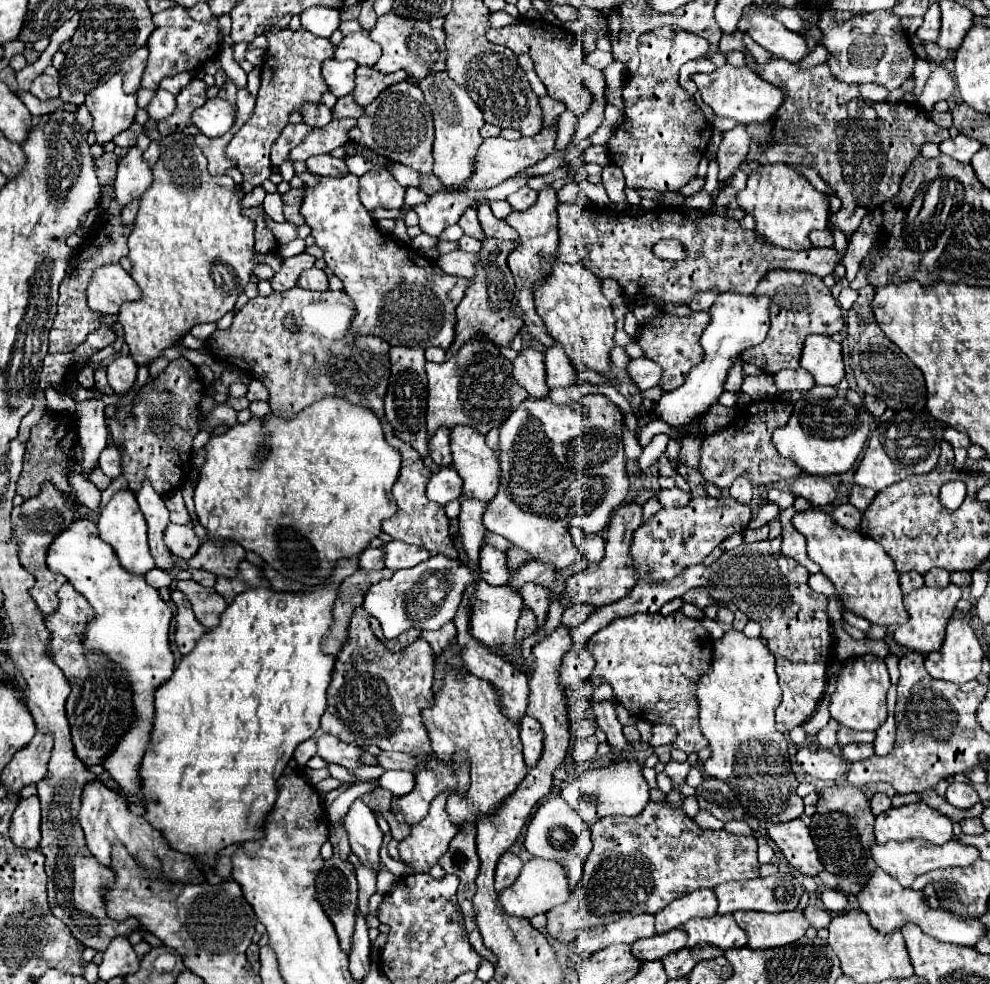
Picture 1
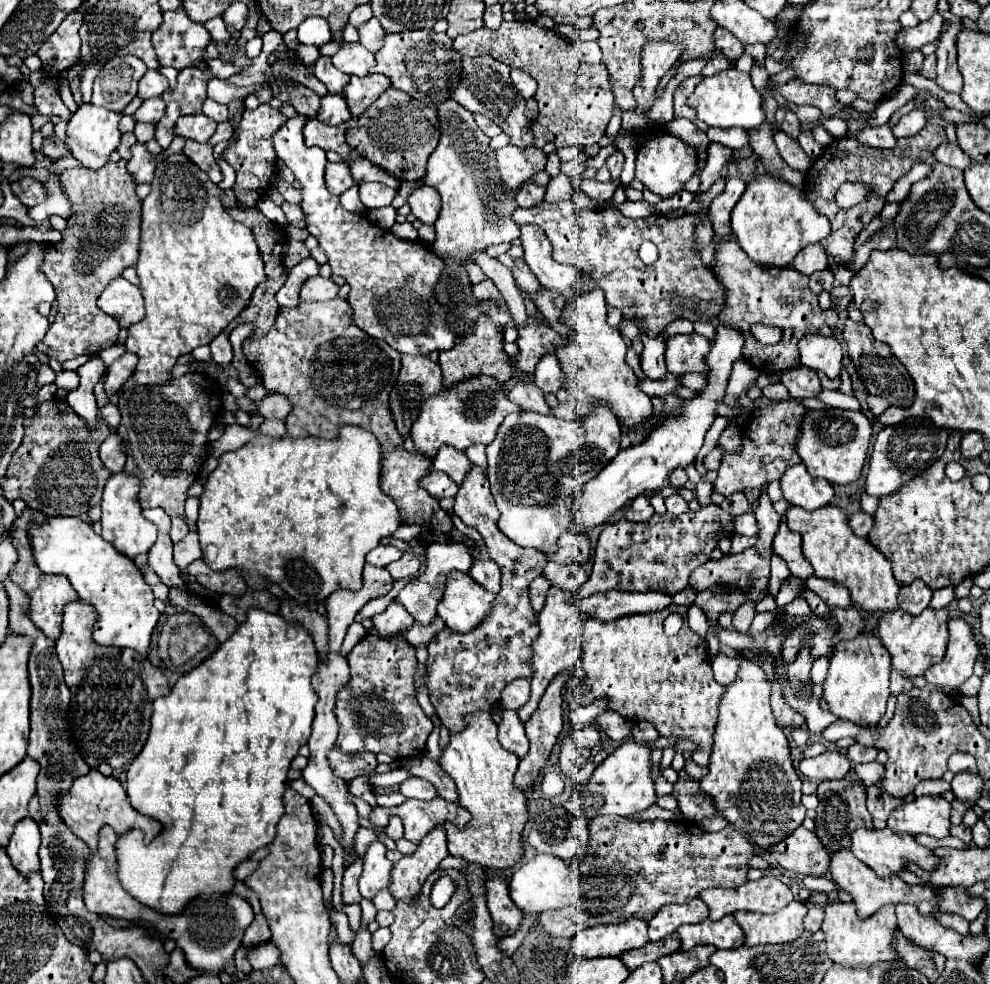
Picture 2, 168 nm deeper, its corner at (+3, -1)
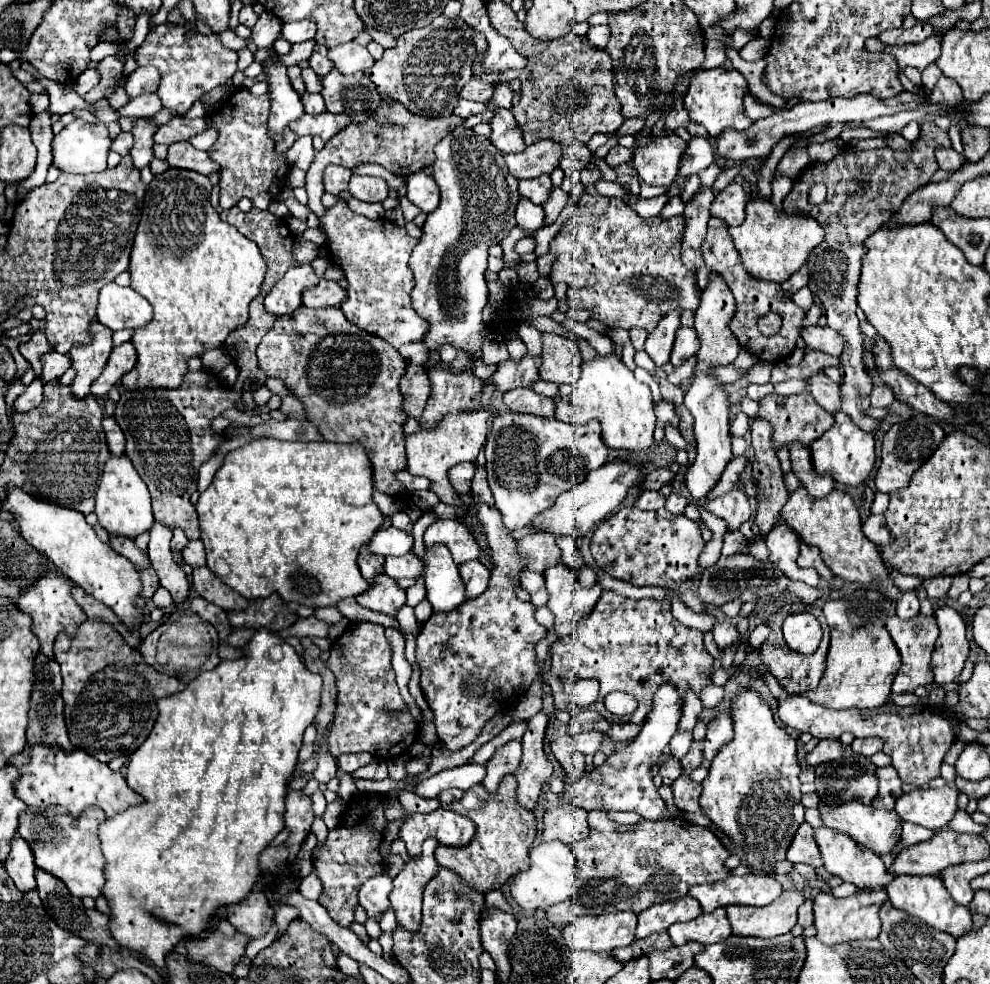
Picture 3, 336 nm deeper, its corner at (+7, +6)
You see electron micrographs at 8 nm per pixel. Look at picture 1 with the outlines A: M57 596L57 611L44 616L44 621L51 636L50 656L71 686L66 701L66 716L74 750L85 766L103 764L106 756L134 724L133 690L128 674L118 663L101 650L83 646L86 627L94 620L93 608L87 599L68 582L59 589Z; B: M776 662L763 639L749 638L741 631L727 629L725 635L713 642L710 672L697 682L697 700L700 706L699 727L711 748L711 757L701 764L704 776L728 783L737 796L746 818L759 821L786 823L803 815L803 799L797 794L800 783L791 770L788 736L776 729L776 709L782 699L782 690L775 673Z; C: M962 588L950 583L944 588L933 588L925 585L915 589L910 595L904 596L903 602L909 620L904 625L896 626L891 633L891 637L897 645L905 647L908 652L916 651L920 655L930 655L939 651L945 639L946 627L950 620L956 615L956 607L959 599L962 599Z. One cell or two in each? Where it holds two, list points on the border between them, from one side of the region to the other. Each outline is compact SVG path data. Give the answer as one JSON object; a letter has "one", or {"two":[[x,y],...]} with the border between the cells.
{"A":"one","B":"one","C":"one"}

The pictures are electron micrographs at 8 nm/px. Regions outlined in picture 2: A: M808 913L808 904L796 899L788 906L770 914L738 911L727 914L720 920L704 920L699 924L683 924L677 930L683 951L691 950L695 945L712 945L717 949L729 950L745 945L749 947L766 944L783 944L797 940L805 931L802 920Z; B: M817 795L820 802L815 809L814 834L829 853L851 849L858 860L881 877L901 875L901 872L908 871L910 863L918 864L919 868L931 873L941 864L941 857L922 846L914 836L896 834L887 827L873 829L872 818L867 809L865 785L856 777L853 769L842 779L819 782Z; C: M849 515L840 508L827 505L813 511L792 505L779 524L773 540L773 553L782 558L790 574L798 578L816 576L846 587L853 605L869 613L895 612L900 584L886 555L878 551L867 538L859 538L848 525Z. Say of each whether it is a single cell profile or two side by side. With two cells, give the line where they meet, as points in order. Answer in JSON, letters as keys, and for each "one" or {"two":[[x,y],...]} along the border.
{"A":{"two":[[734,915],[735,922],[744,934],[743,944]]},"B":{"two":[[872,829],[858,827],[850,836],[851,848]]},"C":{"two":[[784,518],[786,524],[799,535],[802,553],[813,568],[815,575]]}}

